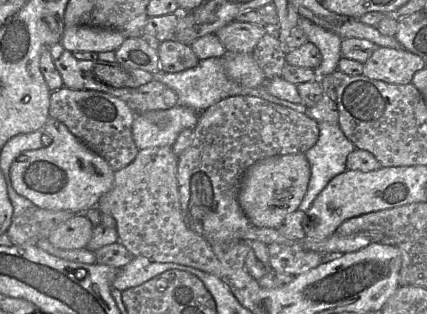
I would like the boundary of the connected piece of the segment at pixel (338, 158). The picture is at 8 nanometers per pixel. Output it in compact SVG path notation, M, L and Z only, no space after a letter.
M319 122L317 142L304 154L310 166L310 179L298 210L306 212L313 200L336 175L346 171L346 159L356 147L337 124Z

